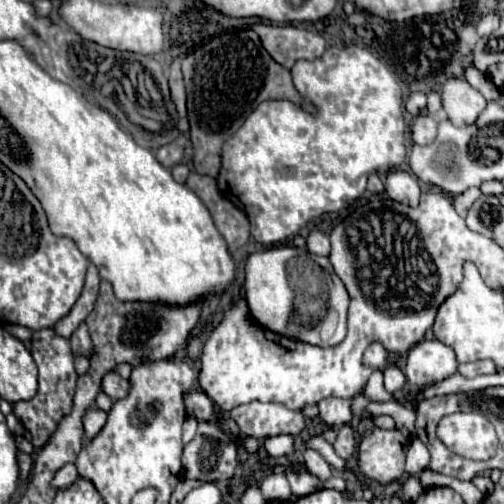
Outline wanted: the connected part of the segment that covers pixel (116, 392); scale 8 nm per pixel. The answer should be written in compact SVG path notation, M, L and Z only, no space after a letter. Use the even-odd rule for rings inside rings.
M111 371L103 377L103 391L111 397L111 399L121 399L121 397L127 397L129 393L129 381L125 381L119 373Z

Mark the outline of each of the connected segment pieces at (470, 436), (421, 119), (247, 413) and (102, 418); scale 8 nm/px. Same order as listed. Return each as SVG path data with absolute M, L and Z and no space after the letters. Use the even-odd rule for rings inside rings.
M451 413L439 421L437 437L457 455L467 459L489 459L497 449L491 421L479 413Z
M417 115L413 119L413 141L417 145L427 145L437 135L437 121L431 115Z
M247 403L233 409L233 419L241 431L255 437L281 435L281 431L301 431L305 421L299 411L291 411L281 403Z
M91 407L91 409L85 413L85 417L83 417L85 437L87 437L87 439L93 439L93 437L103 429L105 421L107 421L107 413L103 413L103 411L97 409L97 407Z

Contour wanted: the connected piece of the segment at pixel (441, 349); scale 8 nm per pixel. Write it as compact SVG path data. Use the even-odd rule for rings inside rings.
M423 339L407 351L405 375L417 389L443 381L457 371L457 359L451 347L437 339Z

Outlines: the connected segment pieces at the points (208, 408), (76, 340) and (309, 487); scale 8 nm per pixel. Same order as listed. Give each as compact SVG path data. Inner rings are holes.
M187 391L183 395L183 403L185 403L185 411L189 417L193 419L203 419L203 421L211 421L215 425L219 425L217 417L213 415L213 401L203 393L203 391Z
M81 323L77 327L77 331L71 335L71 347L75 351L75 355L91 355L93 345L91 345L91 337L89 337L89 329L85 323Z
M287 471L287 479L295 491L297 497L301 495L309 495L311 491L317 491L319 489L319 479L311 473L293 473L293 471Z

